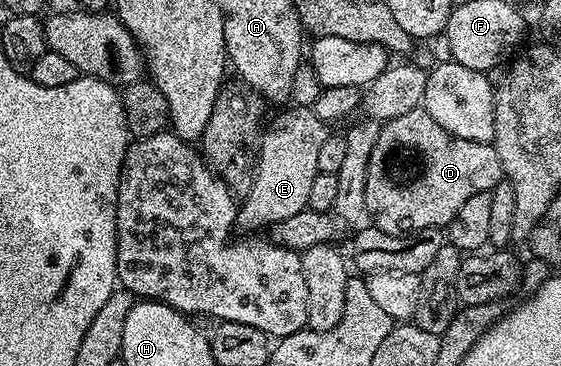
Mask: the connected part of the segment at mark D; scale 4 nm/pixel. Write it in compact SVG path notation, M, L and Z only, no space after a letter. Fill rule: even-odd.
M418 107L408 114L385 121L379 127L376 146L368 162L366 210L373 227L393 236L417 234L426 228L445 229L452 218L456 218L456 210L460 210L472 194L491 192L503 178L500 154L496 154L493 143L456 137Z

